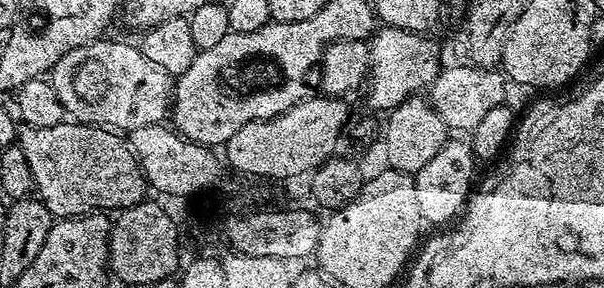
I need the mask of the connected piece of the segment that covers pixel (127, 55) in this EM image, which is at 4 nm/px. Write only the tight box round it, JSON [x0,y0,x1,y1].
[48,40,172,132]

